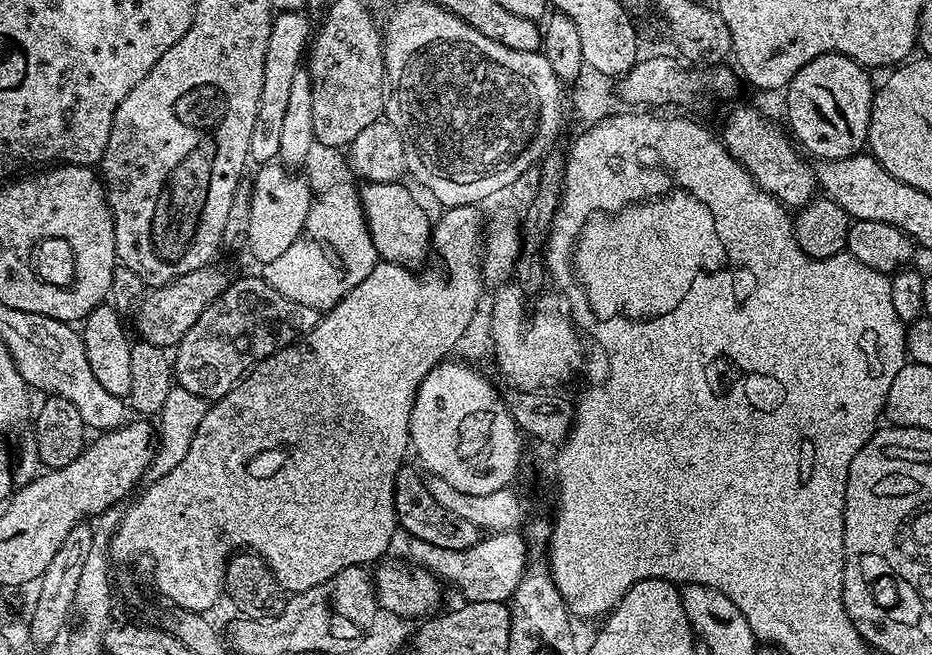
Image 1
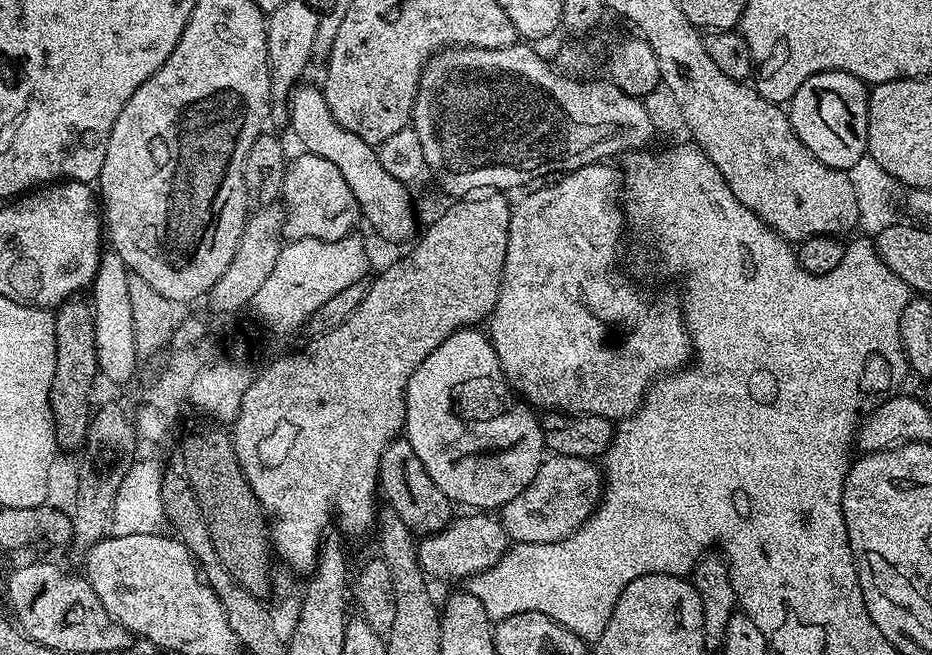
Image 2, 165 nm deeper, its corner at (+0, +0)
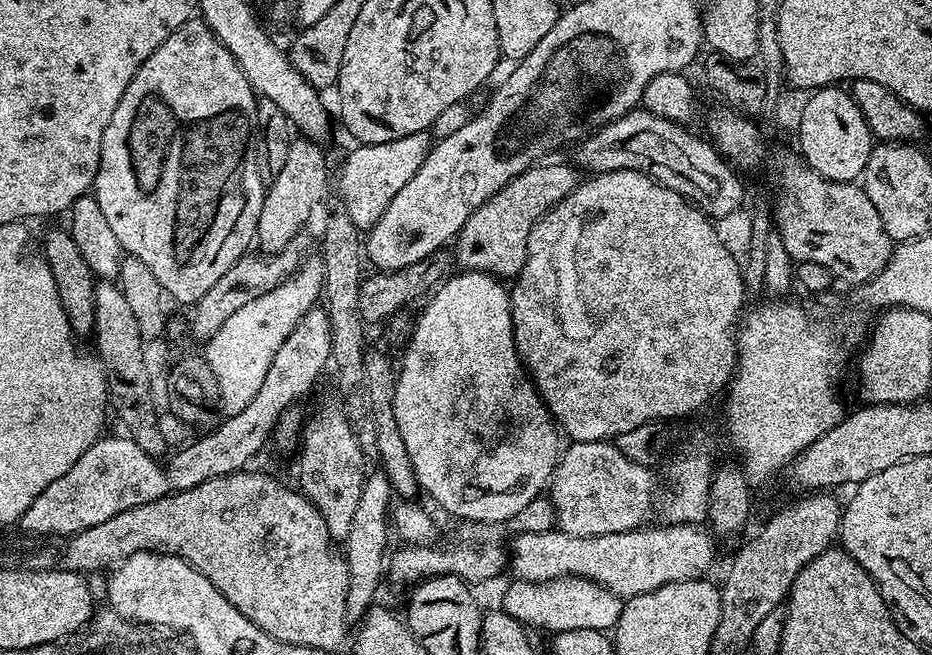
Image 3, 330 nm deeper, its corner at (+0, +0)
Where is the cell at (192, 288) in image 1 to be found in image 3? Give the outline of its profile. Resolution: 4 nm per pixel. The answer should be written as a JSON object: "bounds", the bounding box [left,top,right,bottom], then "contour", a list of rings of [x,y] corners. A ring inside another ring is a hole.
{"bounds":[256,138,330,253],"contour":[[[296,138],[288,145],[286,162],[282,166],[282,171],[278,178],[274,178],[267,185],[262,202],[262,214],[258,218],[258,230],[256,231],[256,240],[261,253],[281,252],[283,248],[289,247],[292,240],[304,228],[304,223],[312,216],[312,207],[324,196],[324,191],[330,188],[330,176],[328,180],[328,160],[324,157],[324,152],[319,143],[307,138]]]}

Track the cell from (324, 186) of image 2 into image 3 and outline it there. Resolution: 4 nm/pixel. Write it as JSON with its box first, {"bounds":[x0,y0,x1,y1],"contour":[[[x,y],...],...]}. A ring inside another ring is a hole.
{"bounds":[334,132,434,230],"contour":[[[428,132],[406,134],[406,138],[398,138],[394,142],[381,144],[360,144],[344,160],[340,168],[340,177],[335,177],[334,188],[340,191],[339,202],[348,213],[353,224],[359,230],[367,230],[375,226],[378,218],[386,214],[386,206],[394,202],[394,194],[418,174],[418,166],[427,158],[434,143]]]}

